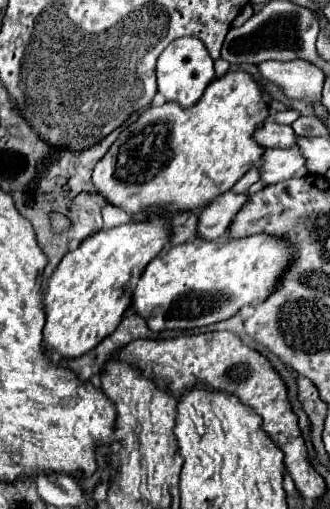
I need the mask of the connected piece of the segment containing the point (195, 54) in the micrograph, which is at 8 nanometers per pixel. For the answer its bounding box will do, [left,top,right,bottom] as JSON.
[157,36,215,108]

